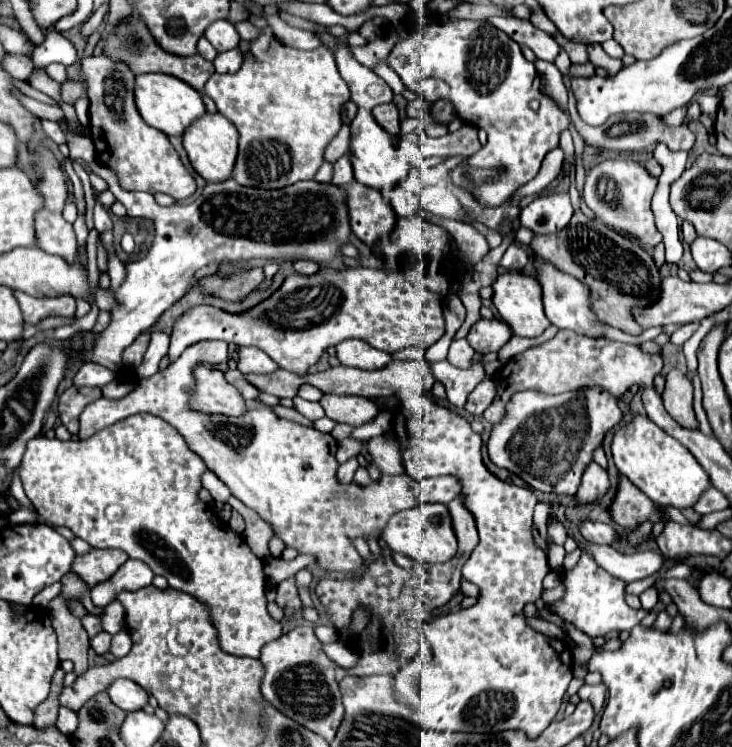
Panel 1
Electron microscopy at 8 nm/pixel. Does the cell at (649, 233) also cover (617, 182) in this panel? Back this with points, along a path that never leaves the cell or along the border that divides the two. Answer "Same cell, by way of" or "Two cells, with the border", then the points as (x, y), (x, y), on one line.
Same cell, by way of (629, 212)

